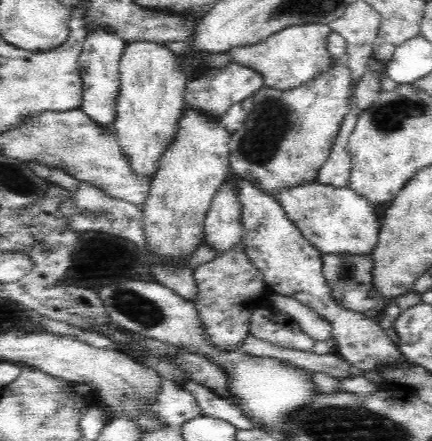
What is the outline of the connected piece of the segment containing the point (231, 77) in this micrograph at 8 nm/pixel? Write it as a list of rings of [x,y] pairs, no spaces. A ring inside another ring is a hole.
[[[238,62],[224,67],[210,66],[201,78],[187,82],[184,98],[185,110],[197,112],[199,116],[211,120],[215,126],[218,124],[223,126],[230,107],[253,96],[262,88],[264,88],[262,77],[255,70],[242,66]]]

